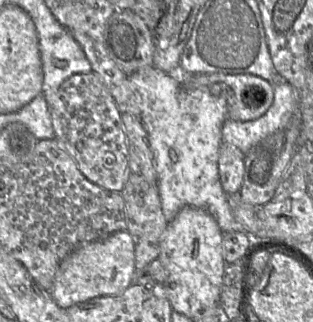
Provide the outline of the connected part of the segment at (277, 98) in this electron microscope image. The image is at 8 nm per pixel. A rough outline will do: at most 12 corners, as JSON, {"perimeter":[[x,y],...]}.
{"perimeter":[[287,81],[273,83],[268,110],[251,121],[227,119],[222,143],[244,154],[284,129],[297,109]]}

